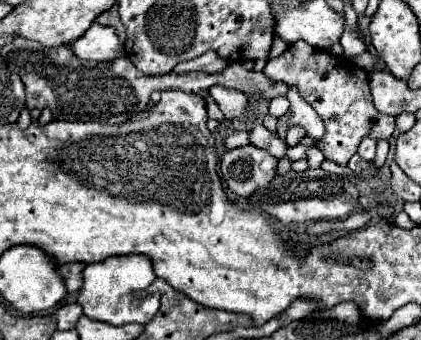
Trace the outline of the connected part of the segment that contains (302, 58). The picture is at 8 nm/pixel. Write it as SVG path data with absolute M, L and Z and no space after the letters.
M297 41L287 47L287 51L275 59L269 59L265 65L265 75L271 81L285 81L295 85L303 99L319 113L325 121L325 135L317 143L325 159L335 161L337 165L347 165L355 155L363 137L389 139L395 129L395 117L382 114L373 107L373 97L369 93L369 75L345 55L337 57L327 49L313 49L305 41Z

